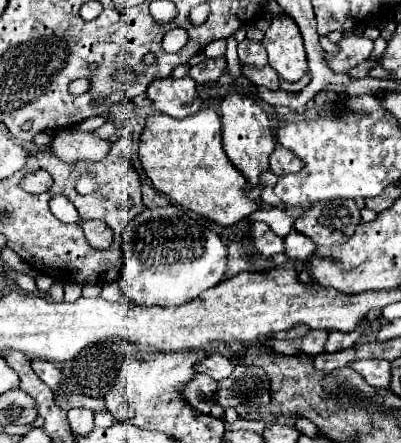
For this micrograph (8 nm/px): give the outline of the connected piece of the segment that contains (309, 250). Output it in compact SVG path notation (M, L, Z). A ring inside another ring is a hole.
M292 230L288 234L288 238L284 238L284 254L290 258L290 260L300 260L304 262L304 258L308 258L308 254L314 254L316 248L312 246L312 240L310 238L304 238L302 234L296 234L296 230Z

